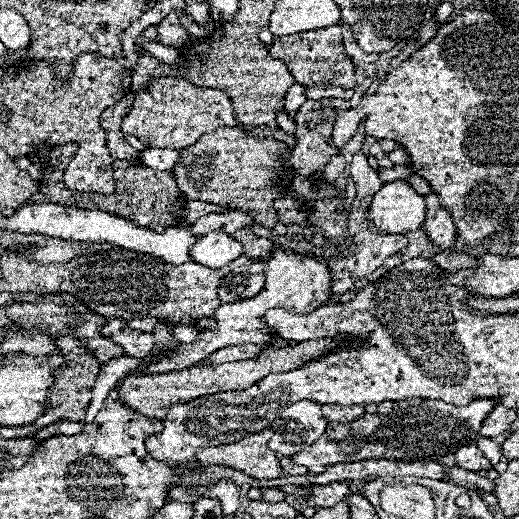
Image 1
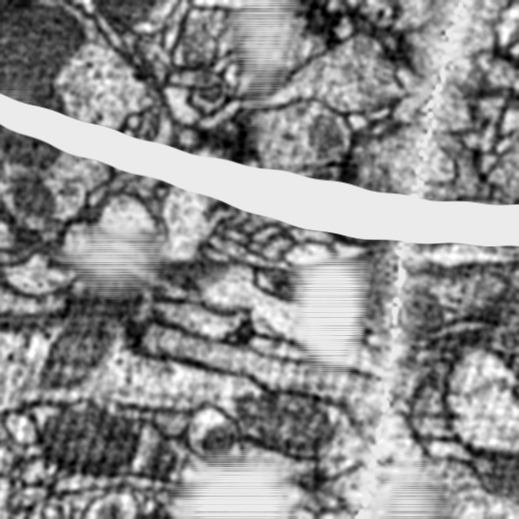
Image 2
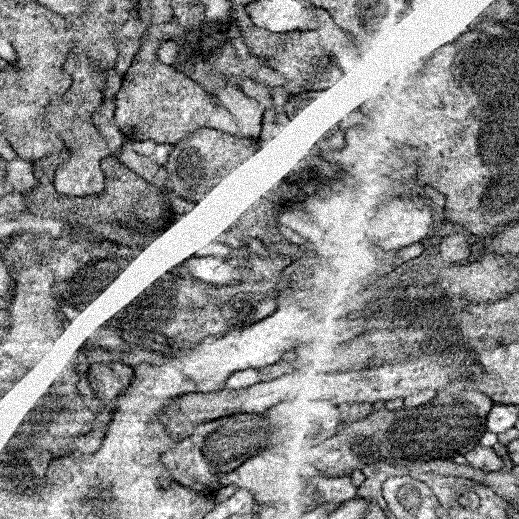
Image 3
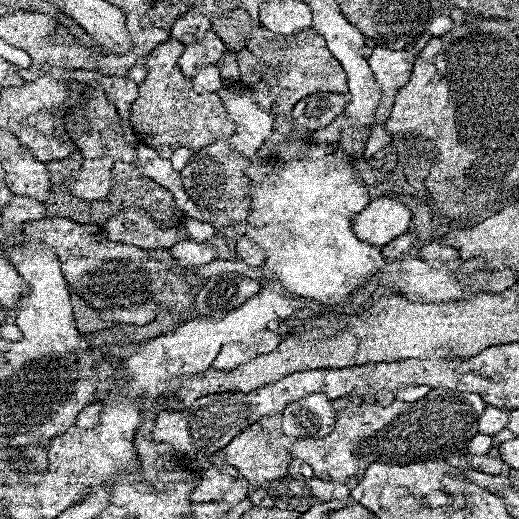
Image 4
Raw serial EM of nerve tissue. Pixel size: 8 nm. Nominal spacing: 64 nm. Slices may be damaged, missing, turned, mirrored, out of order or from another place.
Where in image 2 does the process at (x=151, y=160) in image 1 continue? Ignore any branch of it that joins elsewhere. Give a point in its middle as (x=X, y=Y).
(x=357, y=122)

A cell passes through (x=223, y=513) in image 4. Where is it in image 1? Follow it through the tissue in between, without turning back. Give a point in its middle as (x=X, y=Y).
(x=174, y=517)

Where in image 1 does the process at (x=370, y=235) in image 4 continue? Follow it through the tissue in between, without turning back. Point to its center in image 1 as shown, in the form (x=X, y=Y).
(x=398, y=209)

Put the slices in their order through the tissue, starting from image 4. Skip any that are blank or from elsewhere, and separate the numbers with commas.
4, 3, 2, 1

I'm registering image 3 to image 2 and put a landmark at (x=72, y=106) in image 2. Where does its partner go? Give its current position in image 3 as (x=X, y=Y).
(x=470, y=139)

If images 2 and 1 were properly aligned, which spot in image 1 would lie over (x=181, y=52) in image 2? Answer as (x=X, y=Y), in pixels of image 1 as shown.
(x=342, y=73)

